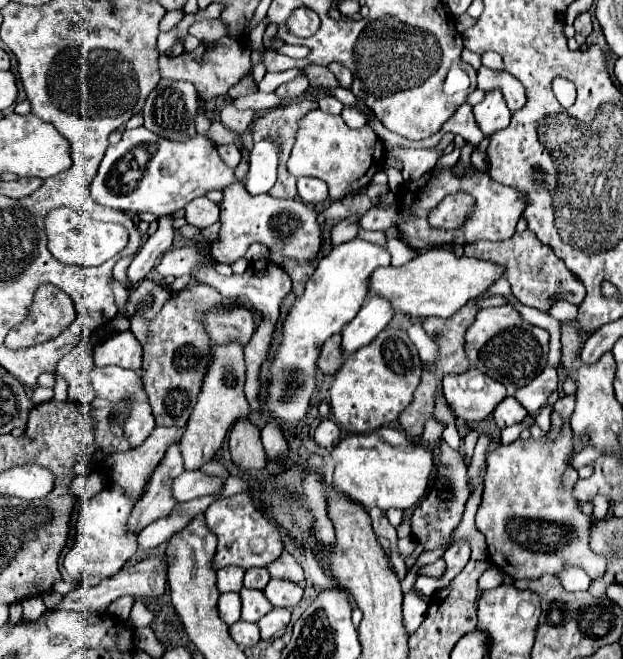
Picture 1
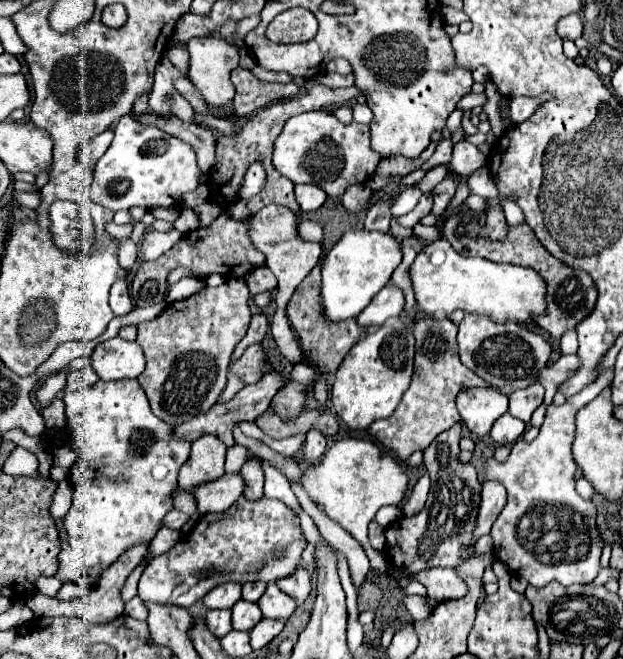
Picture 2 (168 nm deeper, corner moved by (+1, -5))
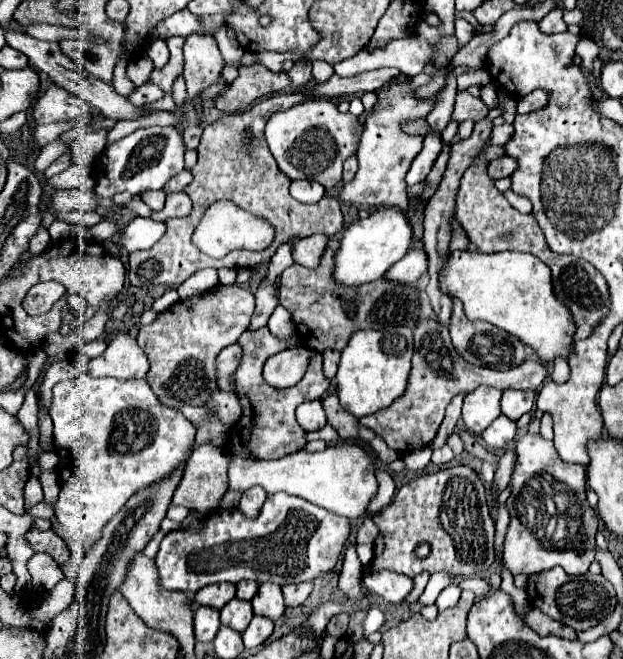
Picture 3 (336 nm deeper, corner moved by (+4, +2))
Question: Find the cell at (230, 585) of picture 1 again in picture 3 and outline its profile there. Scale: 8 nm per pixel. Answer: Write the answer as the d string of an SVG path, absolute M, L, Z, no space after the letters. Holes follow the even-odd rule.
M214 583L214 585L208 585L206 589L200 589L196 593L194 601L198 605L222 609L234 597L236 597L236 585L232 585L232 583Z

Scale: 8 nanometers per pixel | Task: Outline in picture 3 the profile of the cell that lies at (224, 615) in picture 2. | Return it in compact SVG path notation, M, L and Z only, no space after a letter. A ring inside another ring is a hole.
M198 607L194 613L194 635L202 643L210 643L220 629L220 611L212 607Z

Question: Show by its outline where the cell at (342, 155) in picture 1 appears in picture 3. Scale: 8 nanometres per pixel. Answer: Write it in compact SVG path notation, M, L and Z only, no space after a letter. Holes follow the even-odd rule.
M314 99L274 113L266 125L266 141L284 175L290 179L312 179L330 189L342 179L344 161L356 155L362 131L358 117L340 113L328 99Z

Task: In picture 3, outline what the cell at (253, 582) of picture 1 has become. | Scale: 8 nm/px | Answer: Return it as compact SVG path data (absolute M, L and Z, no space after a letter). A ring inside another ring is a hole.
M240 581L236 585L236 597L250 601L256 595L256 589L258 589L258 583L254 583L254 581Z

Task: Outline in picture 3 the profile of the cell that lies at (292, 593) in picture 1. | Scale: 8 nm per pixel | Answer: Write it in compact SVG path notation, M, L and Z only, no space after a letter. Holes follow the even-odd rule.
M270 581L262 583L258 587L258 593L252 599L252 607L254 607L254 615L264 615L264 617L270 617L272 621L280 619L286 609L280 585L274 585Z

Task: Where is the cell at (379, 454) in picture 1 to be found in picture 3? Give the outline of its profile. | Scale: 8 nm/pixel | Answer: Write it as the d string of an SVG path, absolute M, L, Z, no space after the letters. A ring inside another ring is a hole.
M342 443L334 447L326 447L316 453L290 453L276 461L252 461L242 457L230 457L228 467L228 489L244 491L254 485L266 489L266 493L286 491L290 495L302 497L318 507L324 507L336 515L342 515L350 521L360 519L366 511L374 493L378 493L376 469L372 455L358 443Z

